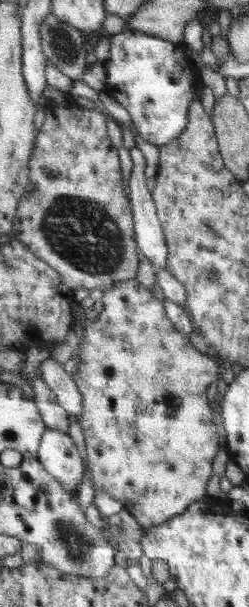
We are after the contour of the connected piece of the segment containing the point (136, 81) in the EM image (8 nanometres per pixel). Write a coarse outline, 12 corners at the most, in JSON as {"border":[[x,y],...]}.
{"border":[[110,36],[104,92],[143,140],[181,136],[194,63],[168,39]]}

